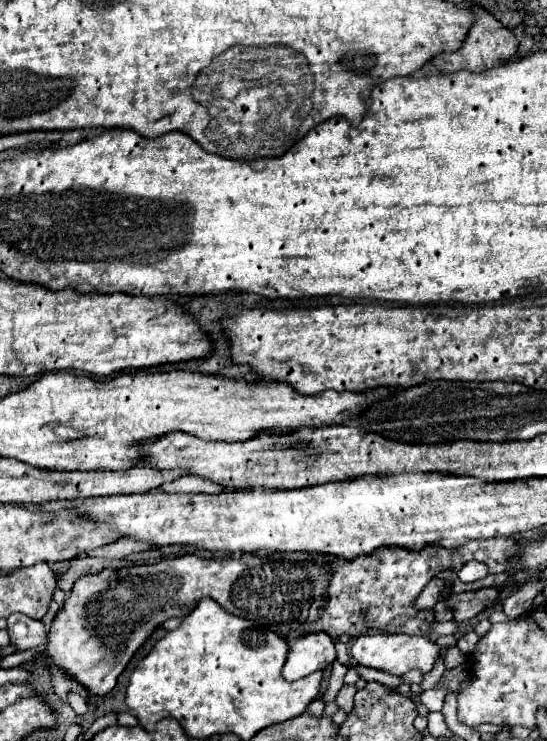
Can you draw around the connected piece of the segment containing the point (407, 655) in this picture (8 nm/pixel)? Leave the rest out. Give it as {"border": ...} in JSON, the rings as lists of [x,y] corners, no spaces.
{"border":[[[376,633],[376,635],[362,635],[358,637],[352,647],[350,655],[358,665],[380,669],[392,675],[404,675],[410,669],[418,669],[422,673],[432,671],[434,663],[440,657],[440,645],[430,641],[428,637],[418,637],[418,635],[386,635],[386,633]]]}

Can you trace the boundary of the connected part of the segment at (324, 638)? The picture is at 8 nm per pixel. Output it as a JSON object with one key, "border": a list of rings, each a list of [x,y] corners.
{"border":[[[328,633],[306,635],[290,643],[288,661],[282,673],[284,679],[296,681],[318,669],[326,669],[330,663],[334,663],[334,659],[336,659],[334,641]]]}

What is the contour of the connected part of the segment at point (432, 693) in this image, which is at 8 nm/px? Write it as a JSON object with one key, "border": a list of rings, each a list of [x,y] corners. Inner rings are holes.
{"border":[[[432,688],[424,691],[421,696],[421,702],[428,707],[429,711],[435,710],[435,707],[443,707],[444,700],[449,691],[443,688]]]}

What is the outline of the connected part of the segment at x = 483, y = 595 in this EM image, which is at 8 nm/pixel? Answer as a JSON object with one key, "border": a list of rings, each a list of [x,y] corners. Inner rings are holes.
{"border":[[[486,587],[478,591],[468,591],[468,593],[456,593],[450,597],[450,605],[454,607],[456,621],[468,621],[480,611],[484,611],[492,601],[496,601],[500,591],[496,587]]]}

